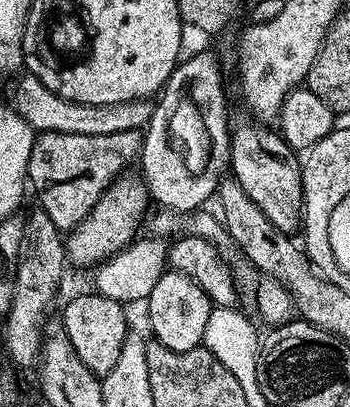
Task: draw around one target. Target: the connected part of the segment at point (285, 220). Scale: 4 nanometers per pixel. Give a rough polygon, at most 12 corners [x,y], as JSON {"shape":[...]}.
{"shape":[[232,129],[230,171],[273,226],[302,225],[303,176],[278,131]]}

